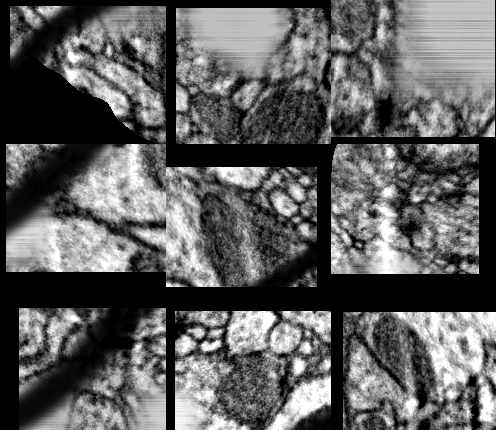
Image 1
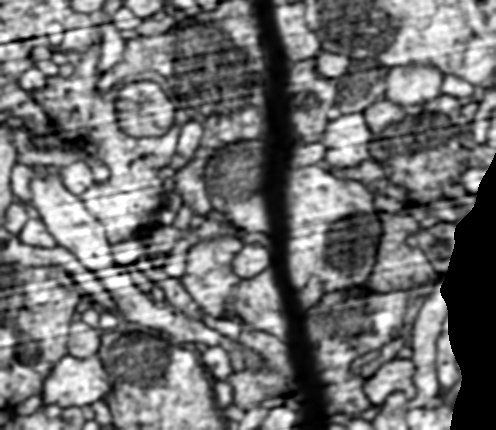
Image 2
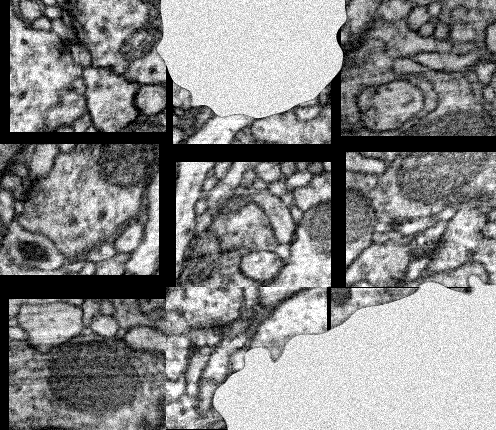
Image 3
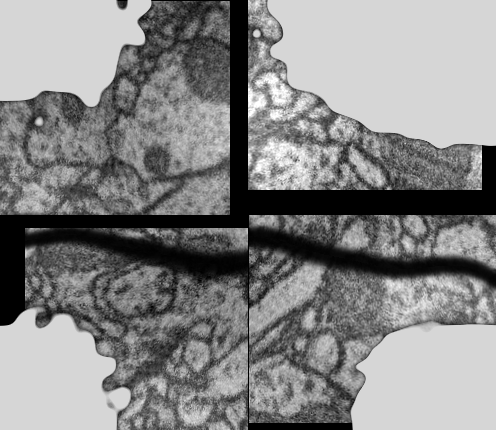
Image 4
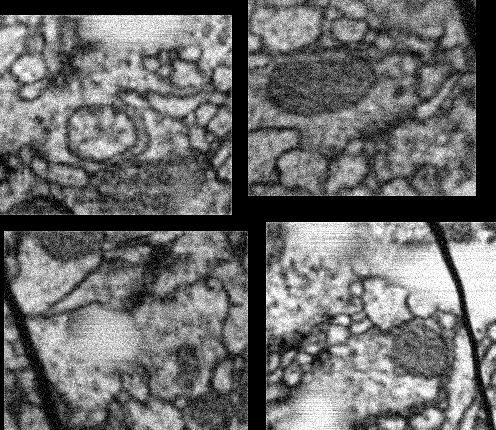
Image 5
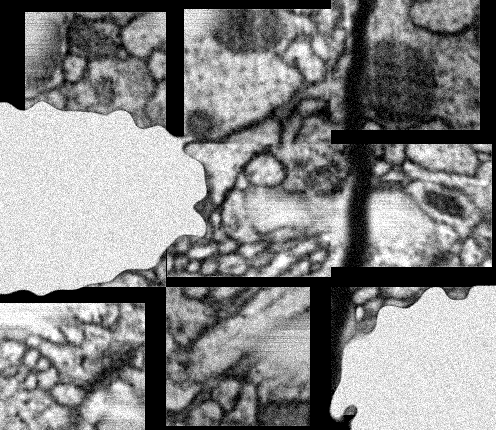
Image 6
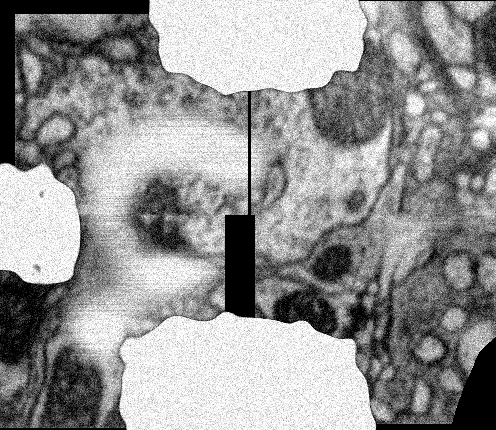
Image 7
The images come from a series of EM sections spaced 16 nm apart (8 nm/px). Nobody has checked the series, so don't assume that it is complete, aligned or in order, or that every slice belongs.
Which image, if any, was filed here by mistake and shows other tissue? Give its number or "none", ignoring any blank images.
7

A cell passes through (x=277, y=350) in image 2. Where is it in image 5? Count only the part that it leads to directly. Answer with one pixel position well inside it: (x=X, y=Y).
(x=388, y=2)

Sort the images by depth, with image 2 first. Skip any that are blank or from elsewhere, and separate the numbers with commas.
2, 5, 1, 4, 3, 6

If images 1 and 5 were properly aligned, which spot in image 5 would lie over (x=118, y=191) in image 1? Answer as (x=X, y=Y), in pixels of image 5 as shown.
(x=38, y=288)

